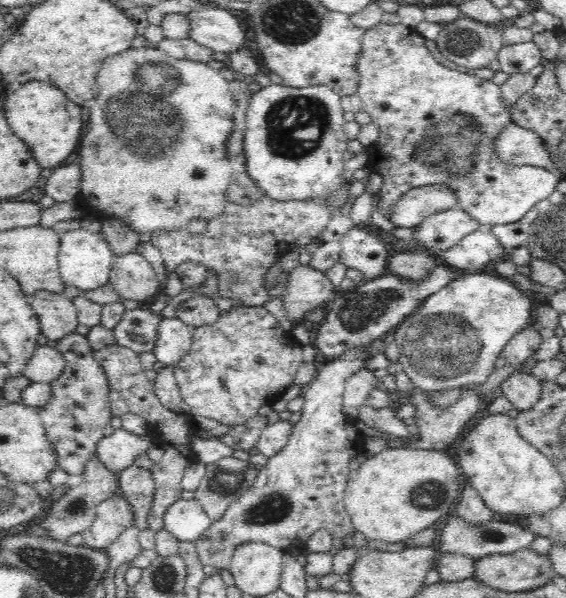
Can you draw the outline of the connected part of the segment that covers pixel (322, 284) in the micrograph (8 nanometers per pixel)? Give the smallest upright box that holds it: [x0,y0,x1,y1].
[282,264,338,323]

